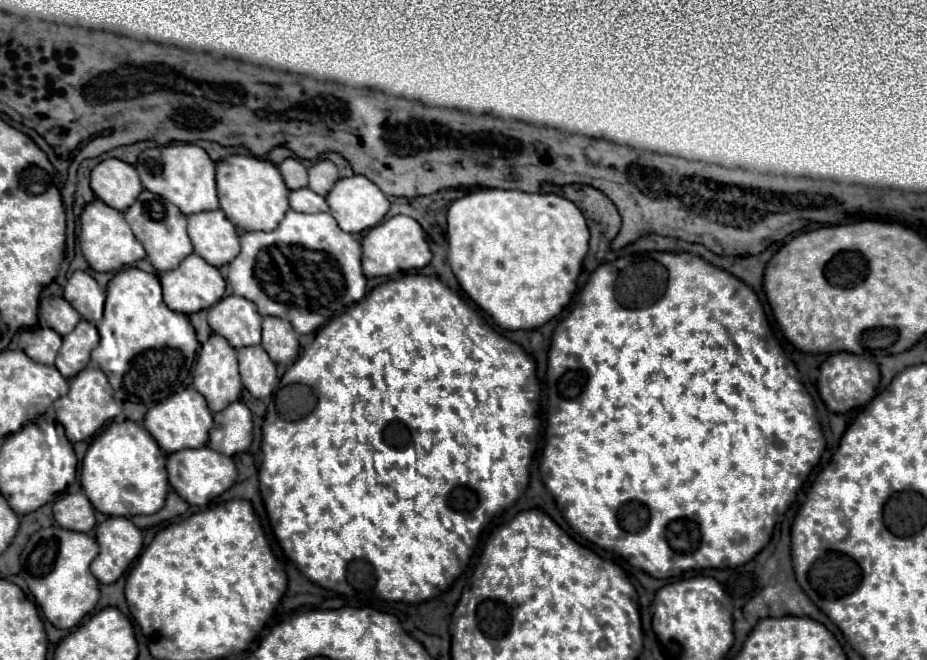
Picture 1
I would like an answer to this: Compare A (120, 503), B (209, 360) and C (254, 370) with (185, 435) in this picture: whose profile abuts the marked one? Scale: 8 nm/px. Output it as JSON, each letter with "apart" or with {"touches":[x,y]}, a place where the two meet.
{"A":{"touches":[153,438]},"B":{"touches":[203,398]},"C":"apart"}

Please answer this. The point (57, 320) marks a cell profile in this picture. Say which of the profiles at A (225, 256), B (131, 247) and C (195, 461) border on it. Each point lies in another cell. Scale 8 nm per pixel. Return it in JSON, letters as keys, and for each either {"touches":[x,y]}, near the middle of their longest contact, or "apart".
{"A":"apart","B":"apart","C":"apart"}

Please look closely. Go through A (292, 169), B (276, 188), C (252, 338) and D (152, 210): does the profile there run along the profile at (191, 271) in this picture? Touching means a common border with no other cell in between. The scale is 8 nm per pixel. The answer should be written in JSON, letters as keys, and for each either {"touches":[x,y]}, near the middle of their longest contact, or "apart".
{"A":"apart","B":"apart","C":{"touches":[217,301]},"D":{"touches":[176,266]}}

